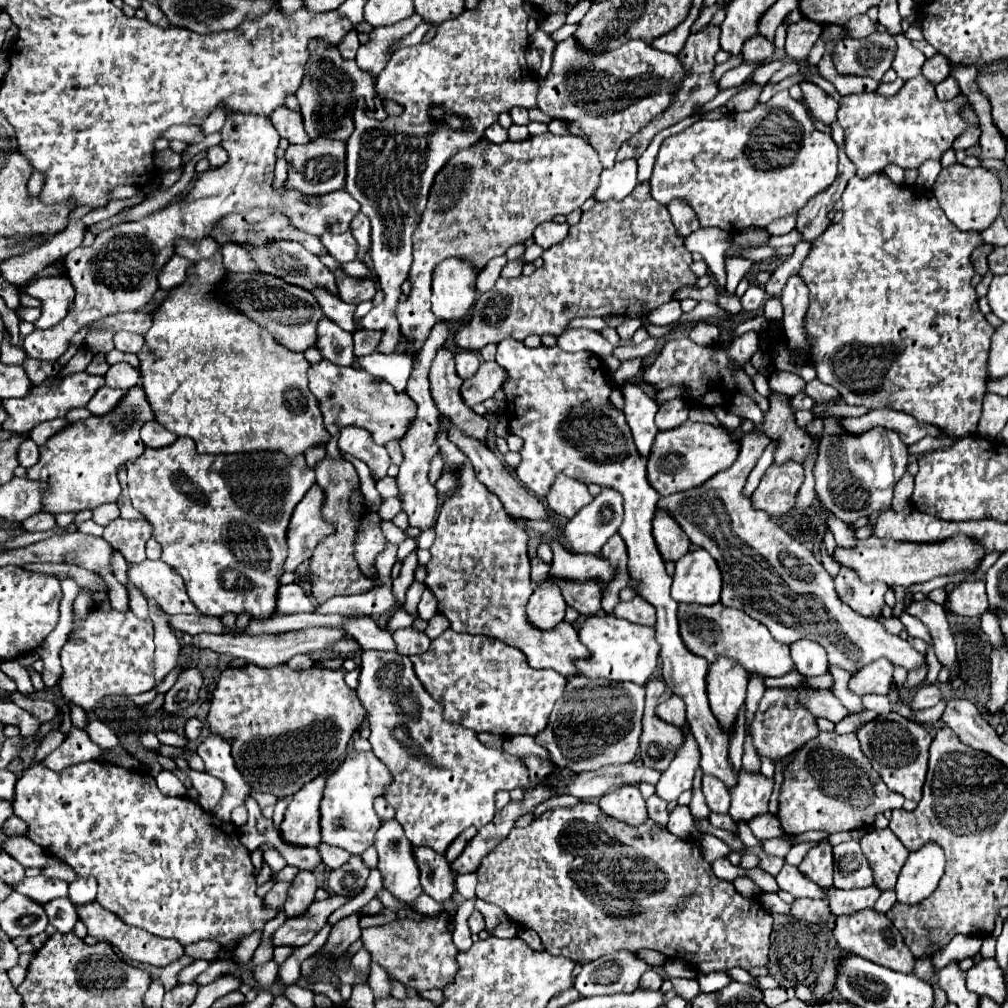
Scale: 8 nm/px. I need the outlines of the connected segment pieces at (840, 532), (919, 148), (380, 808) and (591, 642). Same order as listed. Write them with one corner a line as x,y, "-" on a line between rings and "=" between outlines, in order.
830,517
828,529
834,533
834,539
836,539
836,543
838,543
838,545
842,545
842,547
852,547
852,545
856,545
854,531
850,531
850,529
846,527
846,523
842,523
840,519
=
924,75
906,81
892,97
878,93
844,95
840,97
838,123
846,135
846,155
856,165
860,179
882,173
888,165
918,169
928,159
938,161
944,151
952,147
954,139
970,127
962,117
966,105
970,105
970,101
964,93
958,93
952,101
940,101
934,93
934,85
=
383,796
377,797
374,800
374,809
379,818
383,821
392,820
395,818
394,809
388,804
=
600,613
584,619
578,631
580,643
590,651
586,659
574,659
574,665
580,675
588,679
608,679
608,681
632,681
644,685
656,669
658,643
654,639
654,629
630,623
616,615

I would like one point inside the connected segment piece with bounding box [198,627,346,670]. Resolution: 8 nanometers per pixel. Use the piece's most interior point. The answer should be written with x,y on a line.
263,650

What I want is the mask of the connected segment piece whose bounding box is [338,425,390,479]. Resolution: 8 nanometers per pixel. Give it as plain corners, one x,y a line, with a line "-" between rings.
342,427
338,437
338,447
344,453
354,455
356,459
364,461
370,471
376,475
376,479
382,479
390,465
390,455
382,445
376,445
370,431
362,427

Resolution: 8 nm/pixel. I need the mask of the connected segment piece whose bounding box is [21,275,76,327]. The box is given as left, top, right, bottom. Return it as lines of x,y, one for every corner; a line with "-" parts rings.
66,275
40,277
38,281
25,285
21,292
42,301
42,315
36,319
36,327
54,327
68,313
68,305
74,301
74,285

